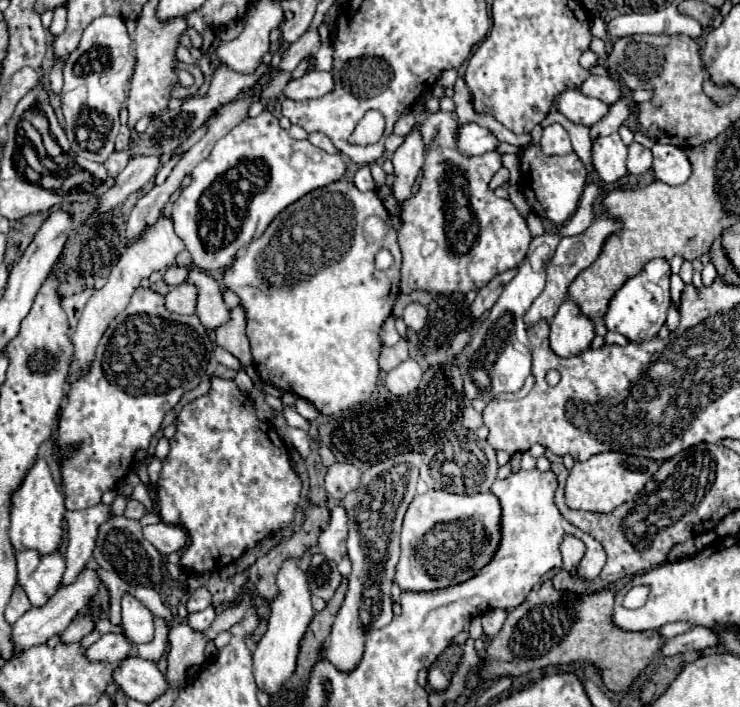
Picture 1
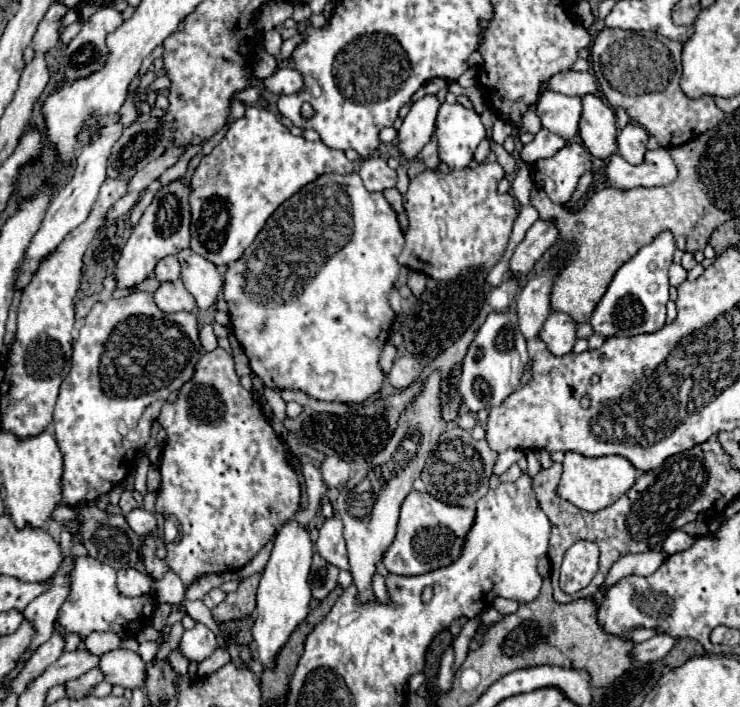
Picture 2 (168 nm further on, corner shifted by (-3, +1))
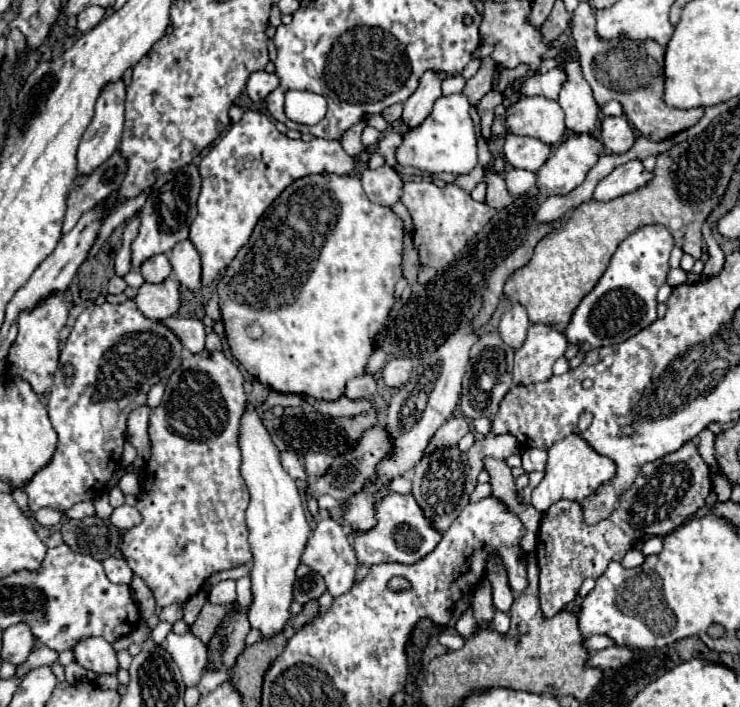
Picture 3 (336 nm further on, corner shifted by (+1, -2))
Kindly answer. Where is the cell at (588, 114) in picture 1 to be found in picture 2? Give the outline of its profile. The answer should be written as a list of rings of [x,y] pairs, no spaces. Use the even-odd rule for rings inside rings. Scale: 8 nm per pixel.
[[[543,90],[535,104],[535,112],[541,120],[541,126],[563,140],[571,140],[579,130],[581,100],[577,96]]]

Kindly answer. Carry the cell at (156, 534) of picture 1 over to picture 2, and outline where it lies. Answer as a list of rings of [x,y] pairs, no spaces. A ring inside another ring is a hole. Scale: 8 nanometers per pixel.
[[[133,508],[131,512],[125,514],[127,524],[131,526],[133,532],[137,532],[139,536],[147,536],[157,528],[157,518],[153,512],[145,512],[141,508]]]

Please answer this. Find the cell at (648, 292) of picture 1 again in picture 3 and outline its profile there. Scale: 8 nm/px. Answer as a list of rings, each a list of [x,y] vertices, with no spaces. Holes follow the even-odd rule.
[[[659,225],[641,227],[631,237],[627,237],[617,247],[595,289],[575,309],[575,315],[569,323],[571,329],[567,329],[569,343],[605,347],[621,343],[649,327],[657,319],[657,289],[659,283],[665,283],[673,245],[671,233]]]

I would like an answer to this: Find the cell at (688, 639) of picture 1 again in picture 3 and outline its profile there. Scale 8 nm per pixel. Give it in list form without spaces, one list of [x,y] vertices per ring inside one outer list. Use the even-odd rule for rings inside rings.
[[[611,647],[603,651],[595,651],[591,659],[587,661],[587,667],[603,667],[603,669],[613,669],[627,665],[635,657],[635,651],[631,647]]]

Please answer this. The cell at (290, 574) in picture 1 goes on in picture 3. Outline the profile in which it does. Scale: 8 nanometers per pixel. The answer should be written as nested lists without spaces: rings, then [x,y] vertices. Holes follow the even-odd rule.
[[[247,403],[247,413],[241,419],[239,437],[243,463],[241,475],[249,487],[251,503],[247,507],[247,527],[249,545],[253,553],[251,571],[251,593],[253,603],[249,605],[251,629],[257,629],[263,637],[273,637],[281,633],[291,617],[295,571],[301,563],[301,555],[309,541],[311,527],[303,513],[303,501],[299,497],[295,481],[283,471],[279,461],[279,451],[273,445],[267,429],[255,413],[255,407]]]

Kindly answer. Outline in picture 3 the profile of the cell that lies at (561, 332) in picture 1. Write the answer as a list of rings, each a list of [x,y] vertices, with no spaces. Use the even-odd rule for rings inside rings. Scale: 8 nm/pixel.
[[[535,323],[527,331],[527,341],[515,351],[515,383],[529,385],[547,381],[553,375],[553,363],[565,355],[569,341],[551,325]]]

